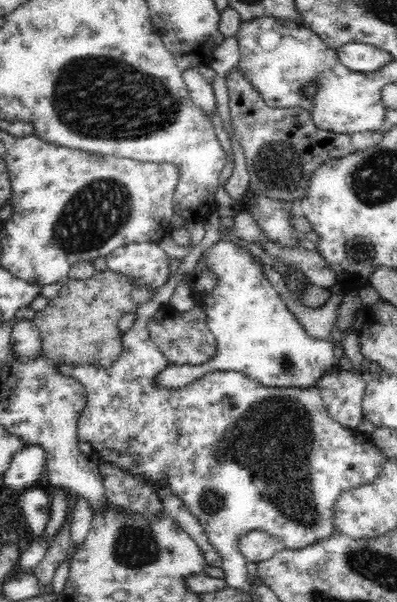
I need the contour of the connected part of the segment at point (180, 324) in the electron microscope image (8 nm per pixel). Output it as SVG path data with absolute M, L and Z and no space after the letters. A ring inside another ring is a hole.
M168 302L158 309L154 318L148 322L151 340L165 359L172 365L192 366L208 362L215 353L216 341L206 324L206 313L201 305L187 312L174 309Z

